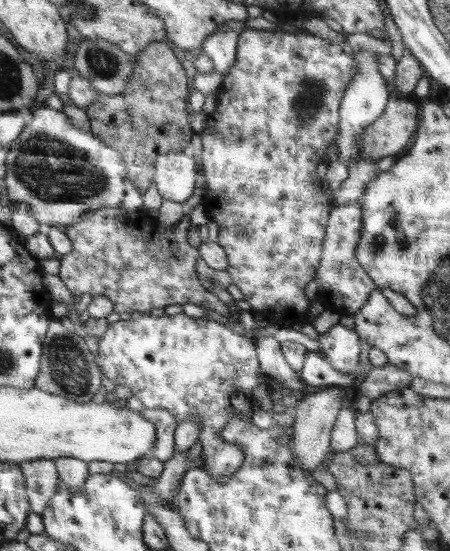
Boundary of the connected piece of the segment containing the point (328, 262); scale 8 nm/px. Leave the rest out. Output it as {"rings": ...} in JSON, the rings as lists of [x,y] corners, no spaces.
{"rings":[[[358,198],[340,206],[332,206],[329,212],[321,259],[315,274],[319,284],[315,299],[322,301],[325,310],[353,314],[366,304],[370,293],[375,289],[374,281],[355,257],[362,230],[362,203],[362,198]]]}

